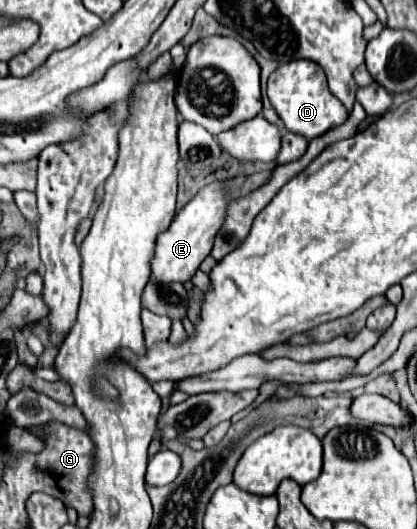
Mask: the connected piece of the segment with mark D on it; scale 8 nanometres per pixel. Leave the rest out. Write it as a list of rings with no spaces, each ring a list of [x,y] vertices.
[[[290,61],[286,65],[280,65],[268,79],[268,99],[276,113],[280,115],[282,123],[290,133],[302,135],[304,139],[316,139],[318,135],[324,135],[328,129],[342,125],[348,119],[348,111],[342,103],[338,103],[338,97],[332,95],[326,83],[326,75],[322,67],[314,61]]]

